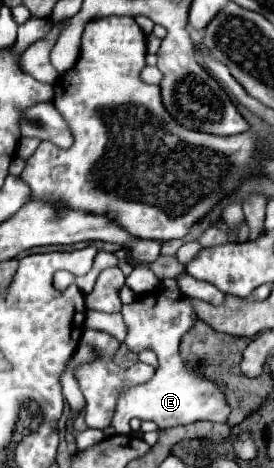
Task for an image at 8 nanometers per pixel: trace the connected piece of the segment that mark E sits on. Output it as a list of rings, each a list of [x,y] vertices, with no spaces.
[[[146,294],[136,298],[132,304],[122,306],[120,314],[124,316],[127,326],[127,334],[124,343],[134,353],[152,348],[158,356],[158,370],[152,376],[152,380],[144,384],[124,386],[116,404],[116,412],[112,418],[112,426],[118,434],[128,434],[128,422],[130,418],[140,420],[154,420],[160,428],[172,428],[180,424],[192,424],[198,420],[212,420],[212,422],[226,422],[230,408],[224,402],[222,392],[212,384],[202,380],[200,376],[192,374],[192,370],[186,370],[186,364],[180,358],[178,344],[180,338],[194,326],[196,312],[188,304],[186,298],[180,298],[176,302],[166,300],[162,294]]]

